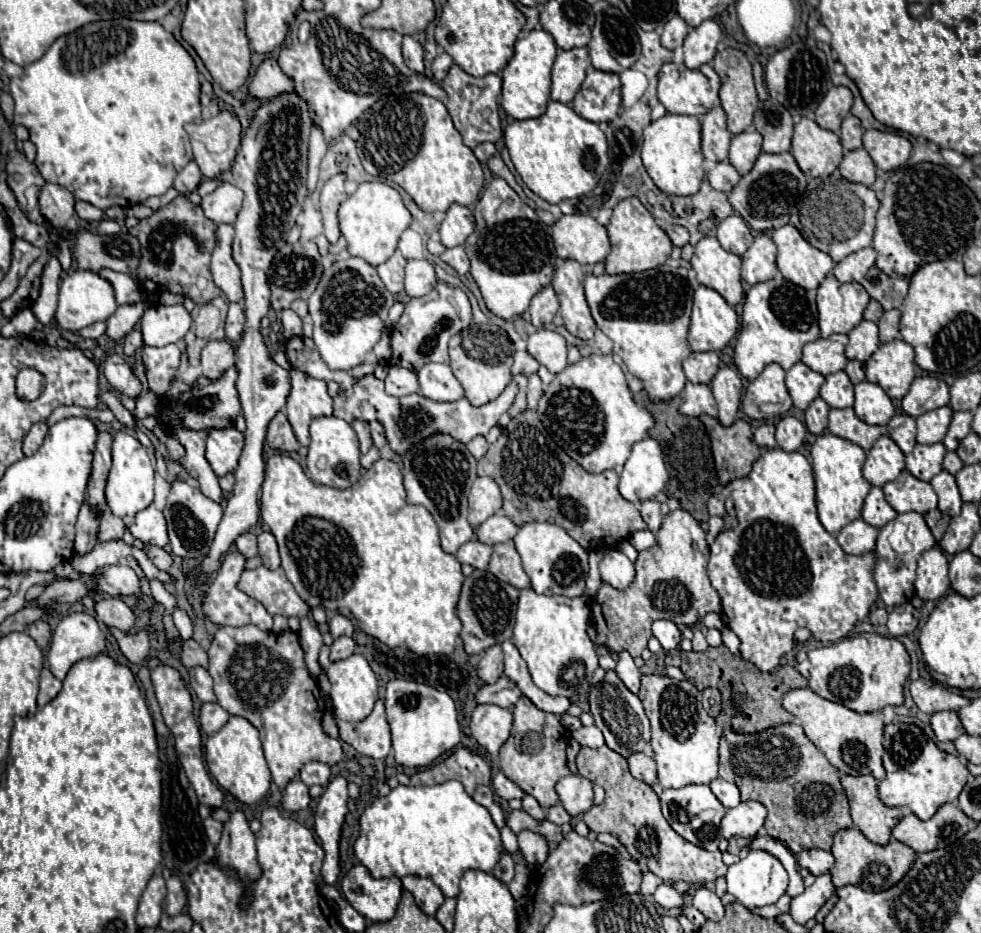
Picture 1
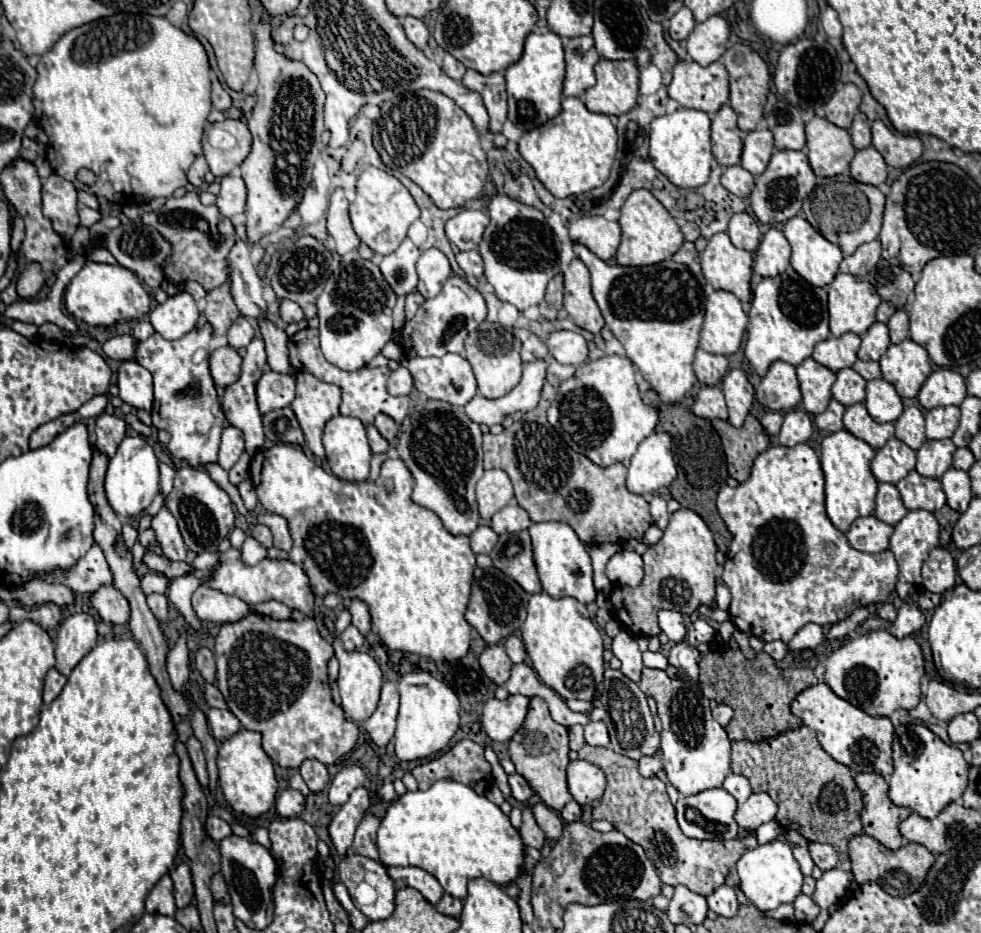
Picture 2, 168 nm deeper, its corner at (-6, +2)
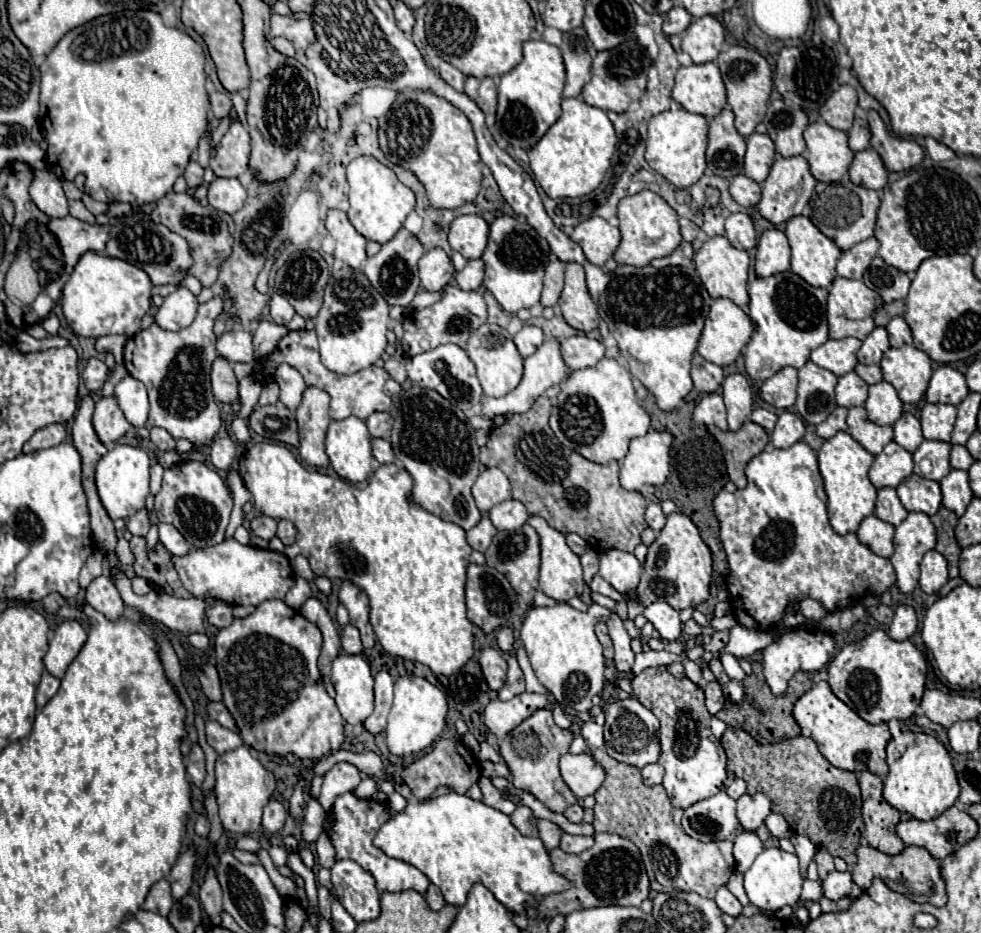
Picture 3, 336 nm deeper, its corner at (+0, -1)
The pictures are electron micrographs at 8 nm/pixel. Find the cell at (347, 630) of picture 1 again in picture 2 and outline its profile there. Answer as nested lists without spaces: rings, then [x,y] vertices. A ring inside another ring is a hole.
[[[352,598],[352,604],[348,606],[350,614],[352,614],[352,624],[360,630],[362,636],[366,636],[372,628],[372,622],[370,622],[370,612],[368,612],[368,606],[366,602],[358,600],[358,598]]]

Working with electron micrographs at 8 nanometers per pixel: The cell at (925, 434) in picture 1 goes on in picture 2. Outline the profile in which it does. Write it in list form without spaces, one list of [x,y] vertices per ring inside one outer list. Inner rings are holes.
[[[940,406],[932,408],[926,414],[926,438],[942,440],[952,438],[954,430],[958,428],[960,408],[958,406]]]

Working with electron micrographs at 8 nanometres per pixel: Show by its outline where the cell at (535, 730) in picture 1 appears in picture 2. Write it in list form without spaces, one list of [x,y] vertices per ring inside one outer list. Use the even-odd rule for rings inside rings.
[[[534,696],[522,728],[510,740],[508,754],[516,766],[516,772],[526,778],[530,788],[544,800],[546,806],[550,806],[558,812],[572,800],[572,794],[568,792],[568,784],[566,784],[566,766],[570,762],[568,752],[570,752],[568,730],[562,724],[554,722],[548,712],[546,702],[538,696]]]

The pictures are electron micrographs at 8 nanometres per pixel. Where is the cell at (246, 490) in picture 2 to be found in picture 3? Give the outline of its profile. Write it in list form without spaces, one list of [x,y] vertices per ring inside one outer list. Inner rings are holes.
[[[280,519],[280,521],[278,521],[276,537],[278,537],[284,545],[290,545],[290,543],[294,541],[294,537],[296,537],[296,529],[294,529],[294,525],[288,523],[288,521],[284,521],[284,519]]]

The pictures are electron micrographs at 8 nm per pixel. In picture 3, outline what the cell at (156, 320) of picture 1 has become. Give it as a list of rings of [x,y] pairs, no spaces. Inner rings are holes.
[[[180,285],[158,307],[154,315],[154,323],[164,331],[180,331],[194,321],[196,309],[198,309],[196,297],[186,287]]]

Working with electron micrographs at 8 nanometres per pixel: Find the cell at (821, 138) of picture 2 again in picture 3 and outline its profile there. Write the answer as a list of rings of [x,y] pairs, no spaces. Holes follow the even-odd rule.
[[[824,121],[810,123],[804,131],[806,161],[818,181],[834,183],[848,171],[854,153],[848,147],[846,133],[832,129]]]

